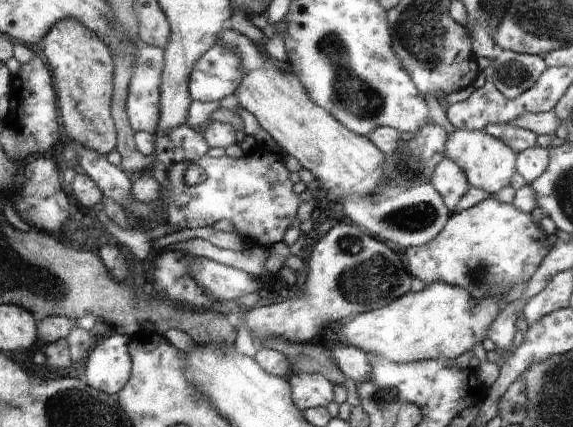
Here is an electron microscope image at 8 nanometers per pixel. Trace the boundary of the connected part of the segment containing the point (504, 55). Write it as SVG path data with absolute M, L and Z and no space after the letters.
M501 50L494 60L492 83L510 100L530 89L548 68L542 56L510 50Z

